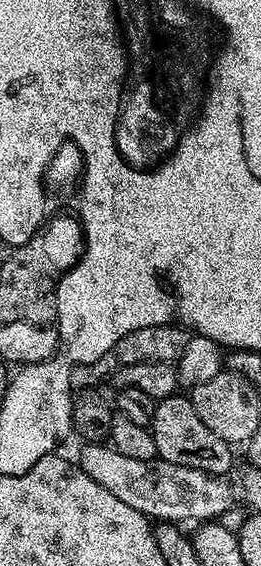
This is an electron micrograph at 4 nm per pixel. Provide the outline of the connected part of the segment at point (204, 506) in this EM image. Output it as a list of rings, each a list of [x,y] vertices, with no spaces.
[[[84,442],[79,451],[77,466],[84,471],[97,485],[109,489],[117,501],[125,501],[133,509],[137,509],[155,521],[180,521],[179,519],[195,519],[194,521],[215,521],[231,507],[231,487],[226,478],[210,475],[201,469],[178,467],[172,463],[156,462],[155,475],[151,472],[152,464],[142,459],[125,457],[117,453],[115,448],[103,443]]]

